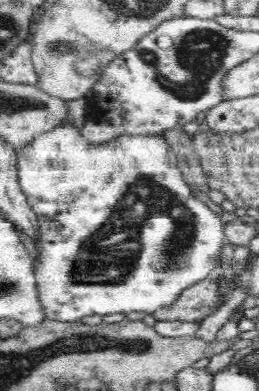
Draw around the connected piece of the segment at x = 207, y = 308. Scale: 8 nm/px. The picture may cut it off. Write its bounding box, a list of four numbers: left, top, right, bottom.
[153,273,223,324]

